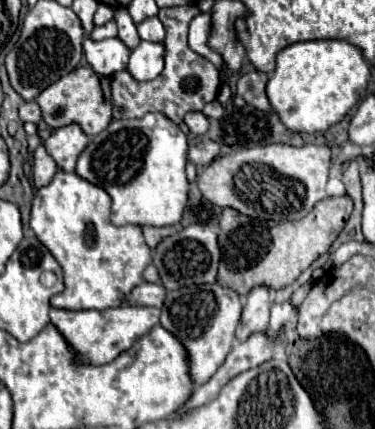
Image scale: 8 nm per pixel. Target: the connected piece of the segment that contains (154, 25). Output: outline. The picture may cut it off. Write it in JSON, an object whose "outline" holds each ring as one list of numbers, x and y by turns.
{"outline":[[150,17,150,19,142,21,138,25,138,33,140,33,140,39,152,41,152,43,162,43,164,37,166,37,166,31,164,31,164,27,162,27,158,17]]}

